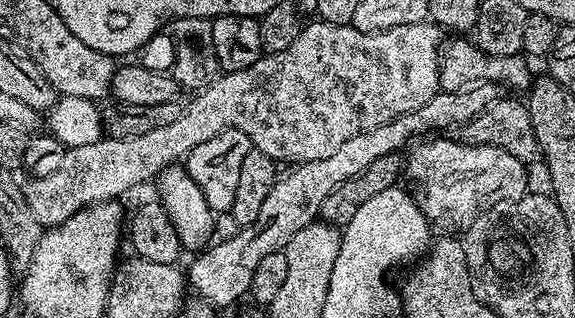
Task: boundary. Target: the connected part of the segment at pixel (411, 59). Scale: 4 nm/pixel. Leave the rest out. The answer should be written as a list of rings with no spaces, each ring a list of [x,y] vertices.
[[[424,21],[417,25],[397,25],[397,29],[389,29],[388,31],[361,33],[356,27],[345,23],[314,22],[309,24],[308,27],[306,24],[300,30],[297,41],[293,41],[293,45],[289,45],[289,49],[281,49],[281,53],[273,53],[272,55],[264,54],[263,58],[258,59],[253,65],[249,65],[249,69],[220,74],[218,78],[208,83],[206,87],[196,94],[199,96],[191,104],[188,102],[184,106],[181,117],[177,117],[177,121],[172,121],[170,125],[165,125],[161,129],[152,129],[150,133],[141,133],[141,137],[125,137],[124,139],[104,137],[93,141],[93,145],[81,145],[80,147],[68,149],[65,157],[61,160],[61,165],[54,173],[49,173],[49,177],[31,179],[28,182],[29,185],[26,184],[27,204],[33,213],[33,217],[37,217],[39,226],[44,229],[55,227],[63,219],[69,218],[72,211],[80,211],[83,207],[89,207],[93,201],[118,200],[120,198],[118,195],[123,195],[126,191],[131,191],[134,187],[139,187],[142,183],[149,182],[154,175],[161,174],[170,163],[175,163],[178,159],[179,162],[186,160],[191,151],[197,149],[197,145],[203,144],[204,141],[209,141],[209,137],[217,137],[217,133],[226,131],[228,127],[245,133],[245,137],[249,137],[254,150],[265,153],[270,159],[274,159],[280,164],[298,165],[309,161],[321,161],[321,157],[331,156],[343,142],[349,141],[349,137],[357,137],[357,133],[365,133],[365,129],[373,129],[377,125],[385,125],[385,121],[393,121],[393,117],[401,117],[401,113],[413,113],[413,109],[421,109],[421,105],[425,105],[425,101],[429,101],[429,97],[433,97],[436,91],[440,90],[439,61],[441,48],[445,43],[445,35],[437,24]]]

